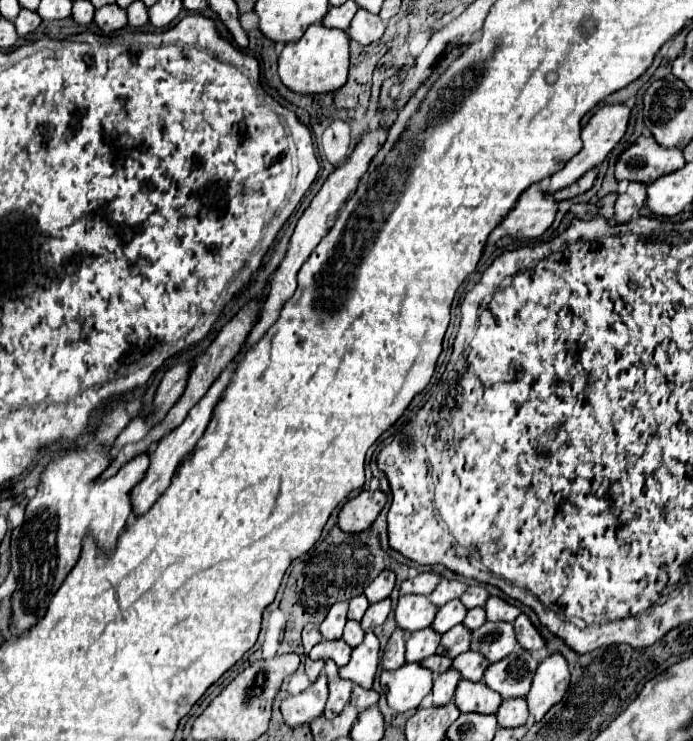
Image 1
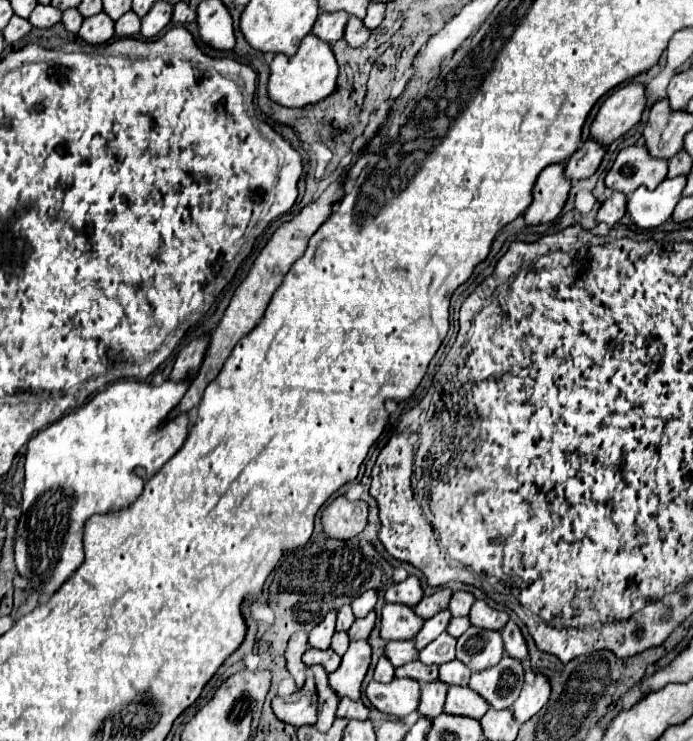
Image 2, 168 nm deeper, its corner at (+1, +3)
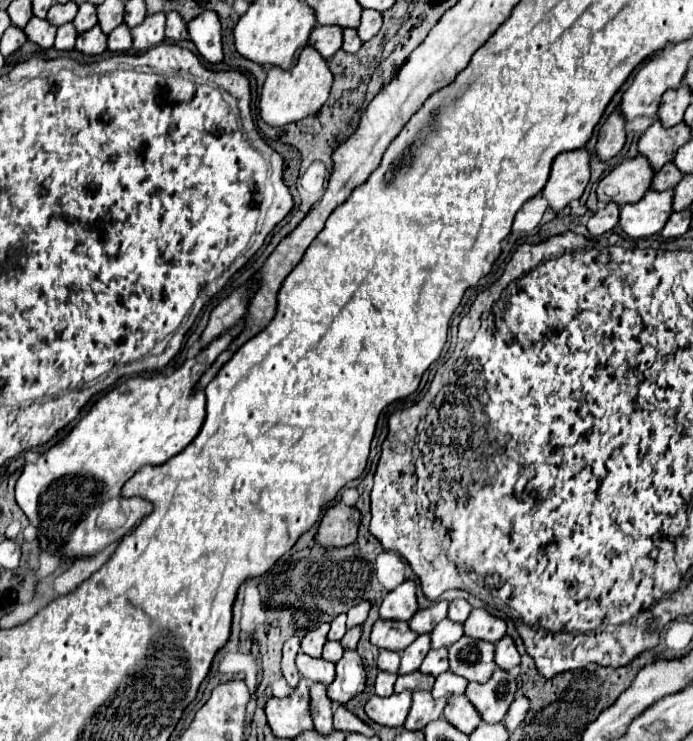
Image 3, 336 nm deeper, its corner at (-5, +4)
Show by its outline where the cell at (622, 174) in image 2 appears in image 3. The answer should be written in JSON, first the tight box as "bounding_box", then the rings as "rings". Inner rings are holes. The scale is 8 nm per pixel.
{"bounding_box":[598,155,654,205],"rings":[[[642,155],[626,159],[598,183],[598,201],[614,201],[618,205],[636,203],[652,187],[654,173]]]}

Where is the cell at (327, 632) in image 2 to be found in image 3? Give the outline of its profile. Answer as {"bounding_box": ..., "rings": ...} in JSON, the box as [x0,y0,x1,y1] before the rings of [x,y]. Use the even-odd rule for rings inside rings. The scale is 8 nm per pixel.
{"bounding_box":[302,623,330,657],"rings":[[[322,623],[320,627],[316,627],[310,633],[306,633],[306,637],[302,639],[302,651],[306,655],[320,657],[322,655],[322,649],[326,645],[326,633],[328,631],[330,631],[330,623]]]}

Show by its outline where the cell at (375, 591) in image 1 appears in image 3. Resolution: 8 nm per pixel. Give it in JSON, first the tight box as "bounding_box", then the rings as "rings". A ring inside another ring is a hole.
{"bounding_box":[346,601,372,627],"rings":[[[362,601],[362,603],[354,605],[354,607],[348,611],[348,621],[346,621],[346,625],[348,625],[348,627],[362,625],[362,623],[366,621],[366,617],[368,617],[370,607],[372,607],[372,603],[370,603],[370,601]]]}

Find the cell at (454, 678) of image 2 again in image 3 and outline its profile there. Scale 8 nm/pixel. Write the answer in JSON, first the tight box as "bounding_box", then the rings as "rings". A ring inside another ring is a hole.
{"bounding_box":[432,671,468,697],"rings":[[[450,671],[442,673],[436,677],[436,683],[432,687],[432,693],[434,697],[450,697],[450,695],[460,695],[466,691],[466,685],[468,681],[464,677],[458,677]]]}

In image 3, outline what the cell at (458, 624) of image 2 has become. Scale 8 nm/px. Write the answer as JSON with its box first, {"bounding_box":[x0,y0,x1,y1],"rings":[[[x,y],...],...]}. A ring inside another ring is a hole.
{"bounding_box":[432,617,462,647],"rings":[[[448,617],[444,621],[440,621],[434,631],[432,631],[432,647],[444,647],[444,645],[452,645],[462,637],[462,623],[458,621],[450,621]]]}

